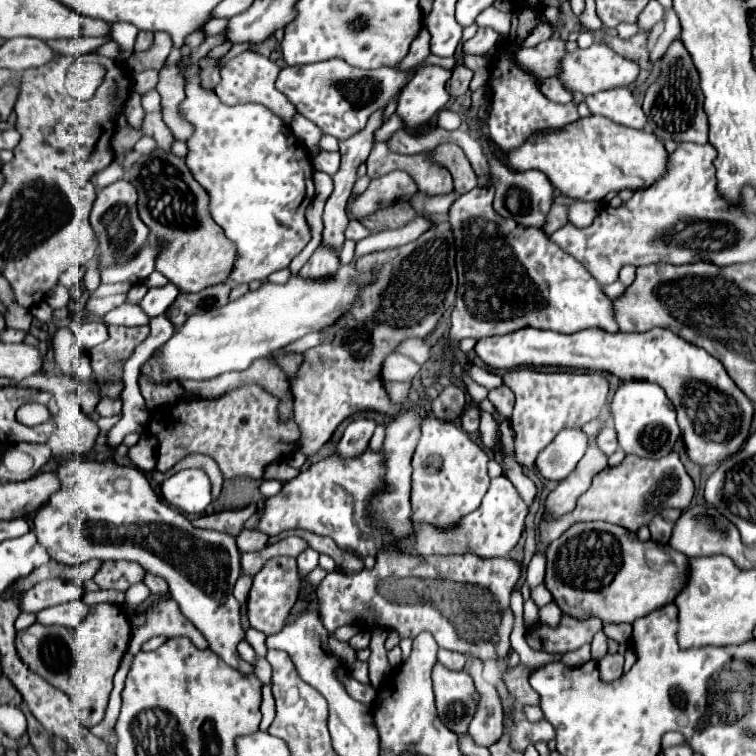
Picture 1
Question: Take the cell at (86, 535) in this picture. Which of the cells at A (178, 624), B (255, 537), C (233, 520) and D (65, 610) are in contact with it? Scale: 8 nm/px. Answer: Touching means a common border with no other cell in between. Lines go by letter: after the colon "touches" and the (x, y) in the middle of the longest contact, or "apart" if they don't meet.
A: touches (190, 620)
B: touches (236, 545)
C: touches (211, 529)
D: apart

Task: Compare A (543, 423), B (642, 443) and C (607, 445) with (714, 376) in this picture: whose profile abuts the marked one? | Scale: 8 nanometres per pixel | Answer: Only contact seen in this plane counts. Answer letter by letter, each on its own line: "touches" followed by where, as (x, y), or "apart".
A: touches (518, 367)
B: touches (665, 395)
C: apart

